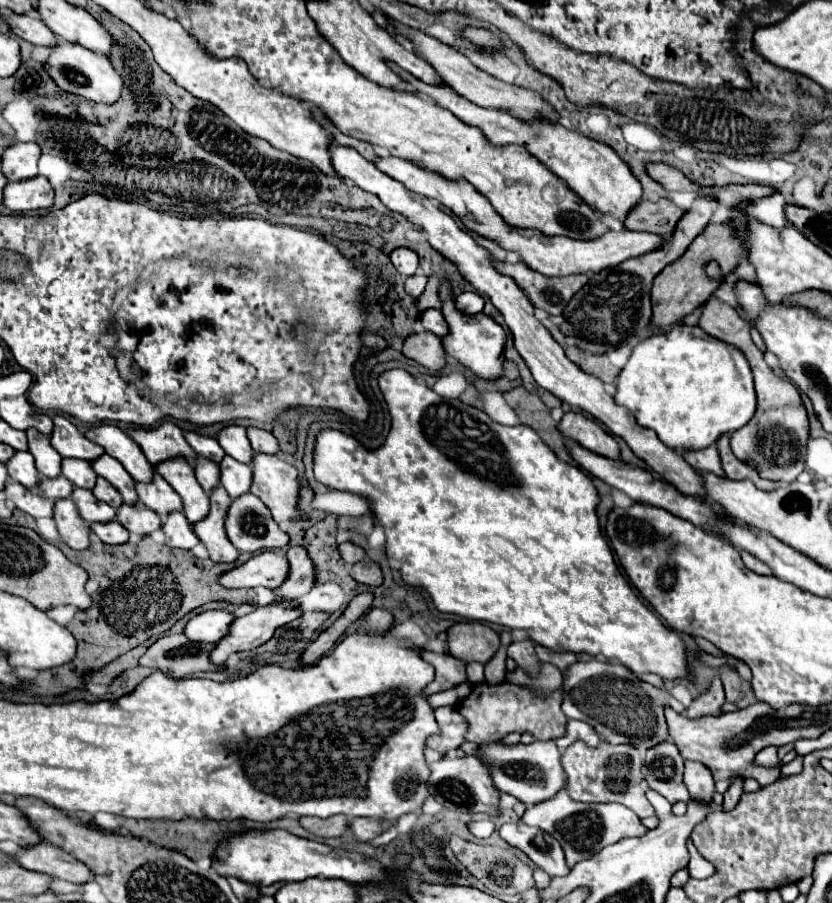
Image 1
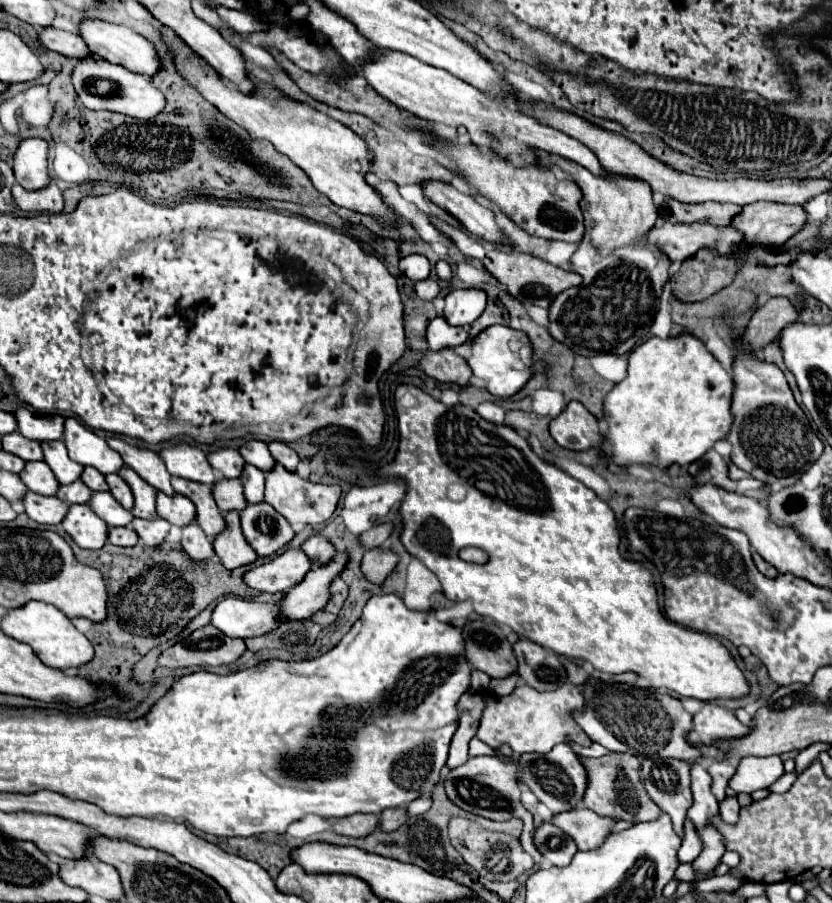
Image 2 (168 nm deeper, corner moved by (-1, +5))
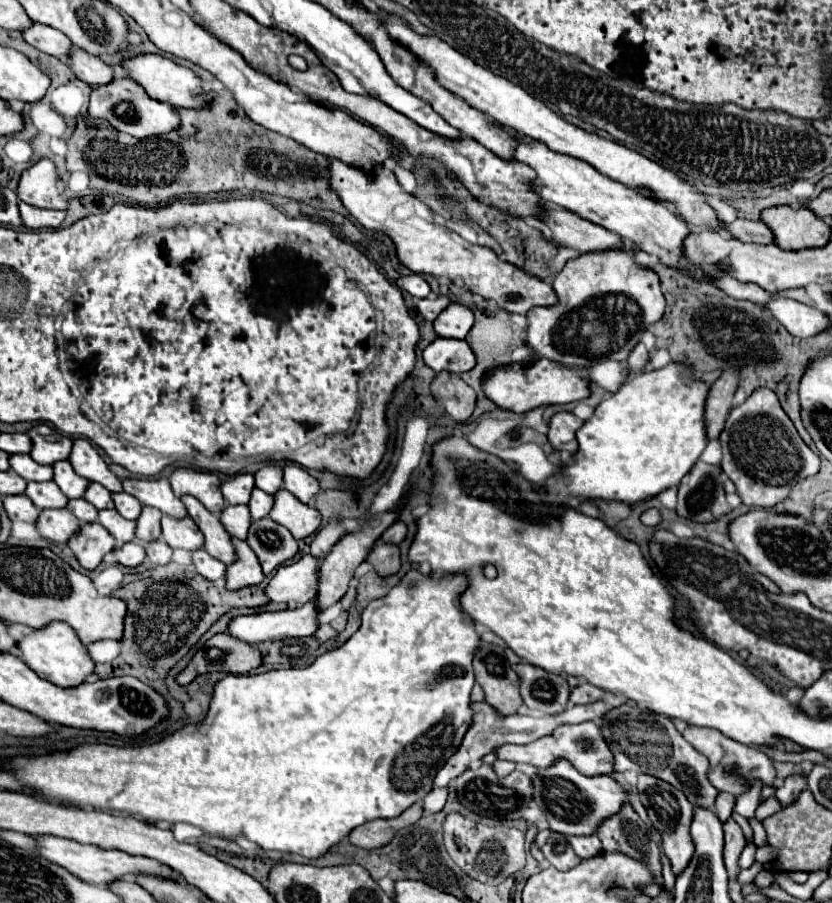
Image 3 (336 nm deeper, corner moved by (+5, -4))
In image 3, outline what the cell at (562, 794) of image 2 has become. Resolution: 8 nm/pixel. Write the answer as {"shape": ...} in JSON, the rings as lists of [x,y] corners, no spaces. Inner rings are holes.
{"shape":[[[558,759],[548,769],[538,773],[536,791],[540,791],[540,809],[546,815],[550,829],[564,835],[592,835],[602,817],[614,815],[626,799],[624,787],[620,787],[612,777],[582,775],[566,759]]]}

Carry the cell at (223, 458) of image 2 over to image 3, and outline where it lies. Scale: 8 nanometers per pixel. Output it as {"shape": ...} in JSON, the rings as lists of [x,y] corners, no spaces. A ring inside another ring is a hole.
{"shape":[[[238,473],[238,475],[228,477],[226,481],[220,483],[222,495],[230,505],[248,503],[252,487],[254,487],[254,477],[250,473]]]}

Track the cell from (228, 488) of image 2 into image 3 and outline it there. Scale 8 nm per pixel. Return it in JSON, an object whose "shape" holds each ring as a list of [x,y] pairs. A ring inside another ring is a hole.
{"shape":[[[228,505],[220,513],[220,521],[224,529],[238,539],[246,539],[246,531],[250,527],[250,513],[246,505]]]}

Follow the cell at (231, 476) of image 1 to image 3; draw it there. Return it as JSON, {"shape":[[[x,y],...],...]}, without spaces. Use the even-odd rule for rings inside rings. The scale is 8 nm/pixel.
{"shape":[[[254,487],[254,489],[252,489],[252,495],[250,495],[250,503],[248,503],[252,519],[262,519],[262,517],[266,517],[268,511],[270,511],[270,507],[272,507],[272,503],[274,503],[274,497],[272,497],[272,495],[268,495],[268,493],[264,493],[262,489]]]}

